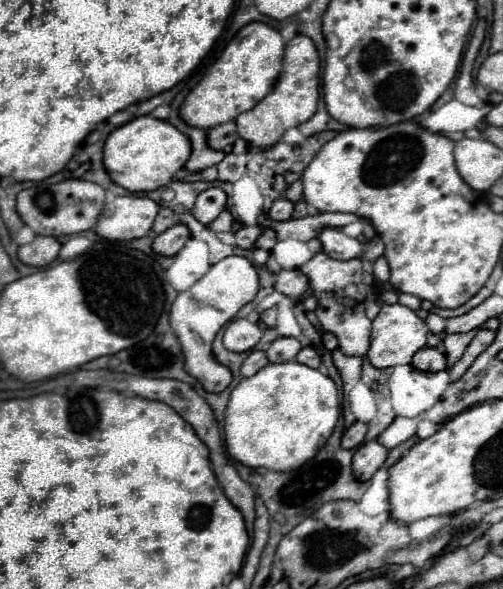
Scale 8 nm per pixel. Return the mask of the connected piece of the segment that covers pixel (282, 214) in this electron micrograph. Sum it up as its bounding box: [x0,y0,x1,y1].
[268,198,294,222]

